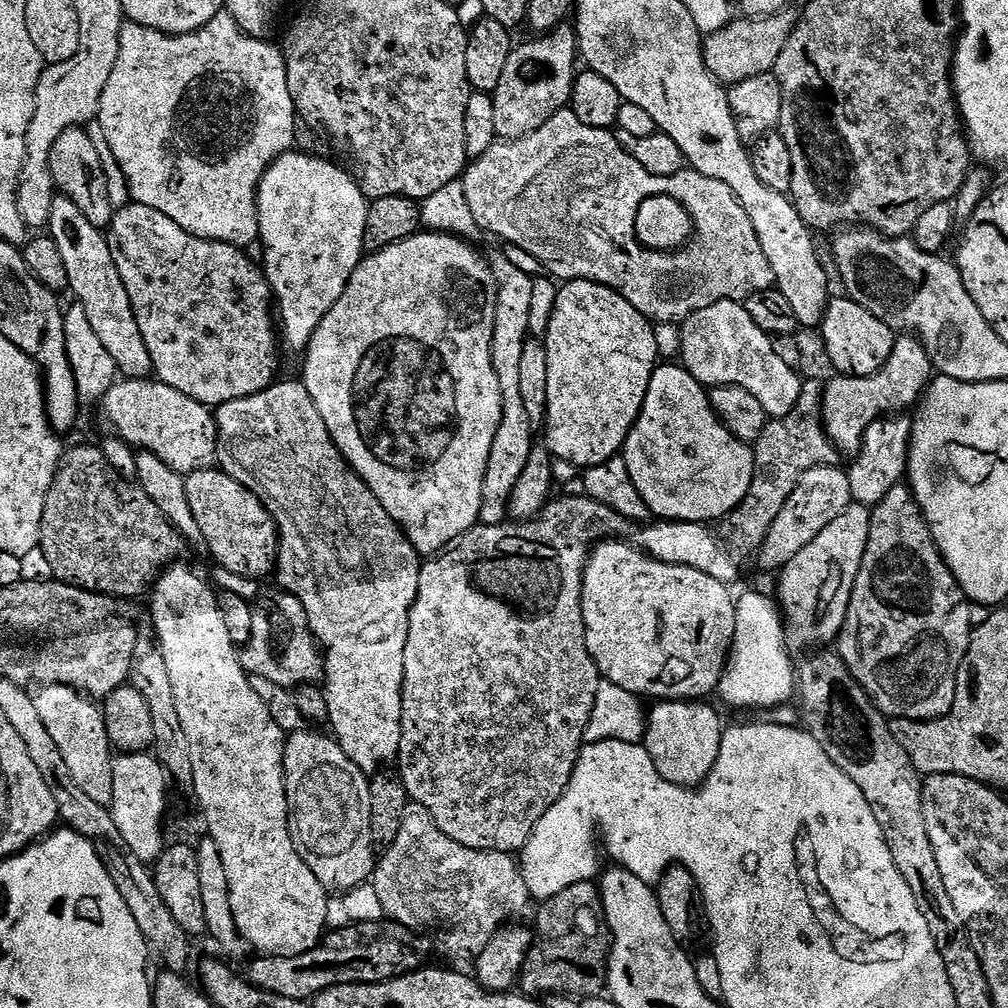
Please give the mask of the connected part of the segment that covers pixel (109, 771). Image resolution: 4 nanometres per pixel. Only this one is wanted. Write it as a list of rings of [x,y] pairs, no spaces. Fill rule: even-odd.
[[[46,684],[35,689],[32,701],[38,706],[38,714],[46,731],[54,737],[58,751],[62,754],[66,767],[80,787],[94,802],[108,806],[114,798],[114,770],[112,762],[114,749],[108,741],[104,713],[96,708],[84,693],[68,688],[64,684]],[[38,689],[38,690],[37,690]]]

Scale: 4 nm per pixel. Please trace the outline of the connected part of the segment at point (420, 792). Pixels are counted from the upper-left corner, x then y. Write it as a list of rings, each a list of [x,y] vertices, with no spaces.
[[[564,496],[561,500],[553,499],[542,512],[527,522],[505,522],[502,524],[477,523],[456,539],[455,544],[443,552],[425,559],[420,566],[418,578],[418,598],[410,610],[408,641],[404,655],[404,685],[402,686],[402,742],[398,765],[398,778],[404,784],[411,803],[420,804],[432,815],[432,820],[454,842],[467,848],[483,852],[519,853],[530,838],[534,826],[562,798],[574,766],[584,747],[586,722],[590,720],[590,710],[594,708],[594,698],[602,677],[584,637],[582,622],[582,582],[588,553],[594,542],[603,542],[609,538],[627,537],[627,532],[634,528],[633,521],[625,520],[610,506],[592,500],[589,496]]]

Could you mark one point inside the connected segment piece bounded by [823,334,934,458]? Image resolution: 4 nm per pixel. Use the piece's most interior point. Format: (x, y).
(851, 403)

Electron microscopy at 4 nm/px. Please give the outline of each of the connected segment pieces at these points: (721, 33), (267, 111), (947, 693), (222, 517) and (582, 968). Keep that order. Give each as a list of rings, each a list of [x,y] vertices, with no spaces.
[[[793,6],[784,8],[772,16],[753,16],[751,18],[733,18],[722,30],[707,33],[703,37],[704,46],[704,69],[713,78],[725,86],[731,86],[738,82],[746,82],[746,78],[769,75],[775,69],[778,62],[778,54],[782,54],[782,49],[786,47],[786,42],[794,30],[794,26],[800,21],[801,9]]]
[[[221,10],[216,17],[210,22],[206,22],[206,26],[202,26],[197,32],[187,32],[181,36],[167,36],[164,32],[159,32],[153,28],[147,28],[141,24],[133,24],[126,22],[122,26],[122,30],[118,34],[118,62],[114,62],[114,70],[110,70],[110,82],[106,82],[106,90],[102,90],[102,102],[100,103],[100,114],[98,117],[99,135],[106,138],[106,142],[110,146],[110,154],[114,154],[114,158],[118,162],[118,166],[122,166],[122,174],[128,183],[129,197],[135,203],[142,206],[150,206],[150,210],[158,210],[158,214],[166,214],[166,218],[170,218],[170,222],[178,222],[178,226],[182,226],[182,230],[186,230],[186,234],[194,234],[203,240],[213,240],[214,242],[222,242],[229,244],[235,248],[251,249],[251,244],[255,245],[260,239],[260,227],[258,226],[258,210],[256,209],[256,195],[258,194],[258,186],[262,182],[262,178],[266,174],[266,170],[270,167],[278,157],[284,155],[285,152],[293,151],[297,147],[296,144],[296,124],[298,125],[298,117],[296,115],[296,107],[294,106],[294,98],[290,94],[290,86],[288,85],[288,75],[286,74],[286,62],[284,54],[279,43],[271,44],[271,39],[261,38],[258,36],[248,36],[240,29],[238,22],[226,10]]]
[[[901,486],[890,490],[890,494],[886,494],[886,498],[882,498],[882,502],[878,502],[875,508],[871,509],[871,513],[870,534],[866,542],[862,566],[858,570],[858,578],[854,582],[854,590],[850,594],[850,606],[846,610],[846,622],[838,637],[838,651],[842,662],[850,670],[852,677],[860,683],[862,690],[866,690],[866,694],[872,699],[872,705],[883,712],[885,716],[897,720],[937,720],[940,716],[946,715],[954,706],[958,670],[962,666],[962,658],[970,646],[970,638],[972,637],[974,627],[972,611],[974,611],[974,608],[958,586],[954,574],[948,569],[948,563],[944,561],[943,554],[938,550],[938,546],[930,534],[930,526],[922,514],[922,510],[916,504],[916,498],[913,496],[911,488]]]
[[[216,466],[187,473],[184,485],[190,511],[202,529],[206,552],[232,576],[245,576],[248,580],[271,577],[276,567],[280,533],[267,506],[249,488],[234,482],[230,474]]]
[[[583,880],[574,886],[566,886],[562,894],[543,901],[539,905],[540,913],[534,923],[532,948],[526,954],[526,960],[518,977],[518,988],[523,995],[533,998],[553,996],[575,996],[577,998],[600,998],[605,995],[608,983],[608,950],[610,933],[602,917],[604,907],[600,889],[593,881]]]

